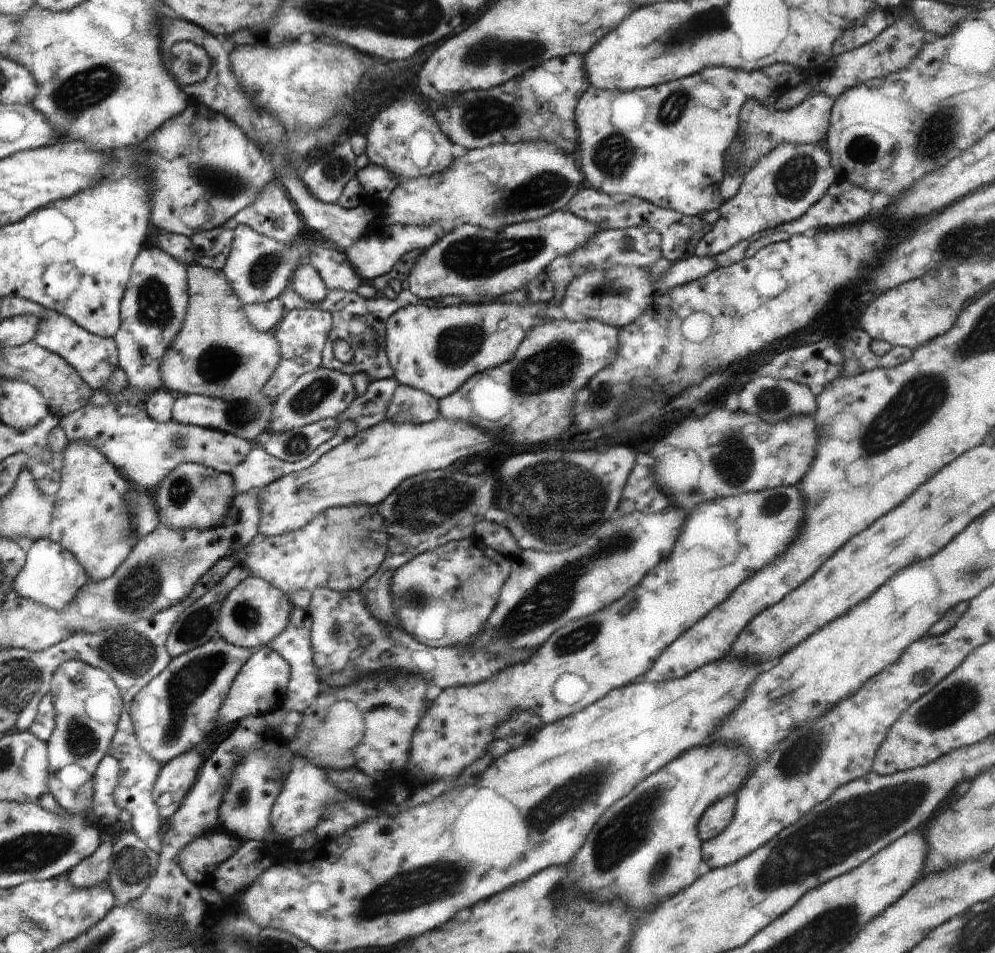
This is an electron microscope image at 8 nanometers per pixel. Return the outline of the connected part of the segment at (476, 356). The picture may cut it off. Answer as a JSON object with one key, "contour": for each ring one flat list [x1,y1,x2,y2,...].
{"contour":[[488,301,486,303,462,303,447,307,406,305,399,308,387,320,385,351,393,370,393,377,400,385,406,385,431,394,438,400,456,392,471,376,484,370,500,366,514,358,520,343,535,327,547,321,548,303,508,303]]}

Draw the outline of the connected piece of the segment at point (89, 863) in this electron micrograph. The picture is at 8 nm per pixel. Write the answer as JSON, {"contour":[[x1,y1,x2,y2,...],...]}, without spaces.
{"contour":[[100,843,90,857,79,862,66,876,77,887,93,887,110,877,110,858,114,844]]}

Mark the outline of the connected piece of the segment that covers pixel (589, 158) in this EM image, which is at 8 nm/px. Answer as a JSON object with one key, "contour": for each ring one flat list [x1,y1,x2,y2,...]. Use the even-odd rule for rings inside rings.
{"contour":[[776,63,766,67,764,70,758,71,745,71,744,69,733,69,728,67,706,67,703,68,698,74,691,74,690,76,676,79,658,86,646,87,641,89,634,89,631,91,620,92,619,90,597,89,594,85,590,85,588,90,584,91,584,94,580,96,575,108,575,120,574,124,578,131,577,155,579,160,579,166,583,175,590,182,590,186,594,190,606,193,607,195,628,195,638,198,643,201,651,202,659,207,675,210,683,215,698,216,705,212,710,212,719,208,719,206,725,201,722,198,720,192,720,185,725,173,725,156,729,150,731,143,738,138,739,134,739,116,741,113,742,105,749,100,758,101,764,108,772,109,775,106,775,102,789,90,792,90,800,82,802,82,802,69,800,67,788,64,788,63],[708,78,708,84,716,84,716,88,720,88,722,92,722,98,724,98,724,106,720,106,718,110,712,110,712,108,702,108,700,104,696,104,694,96,692,96,692,90,700,84,700,82,706,82]]}

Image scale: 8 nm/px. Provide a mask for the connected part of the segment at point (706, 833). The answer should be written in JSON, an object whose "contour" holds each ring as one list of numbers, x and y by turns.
{"contour":[[736,794,711,804,700,817,697,833,701,841,707,841,726,830,735,814]]}

